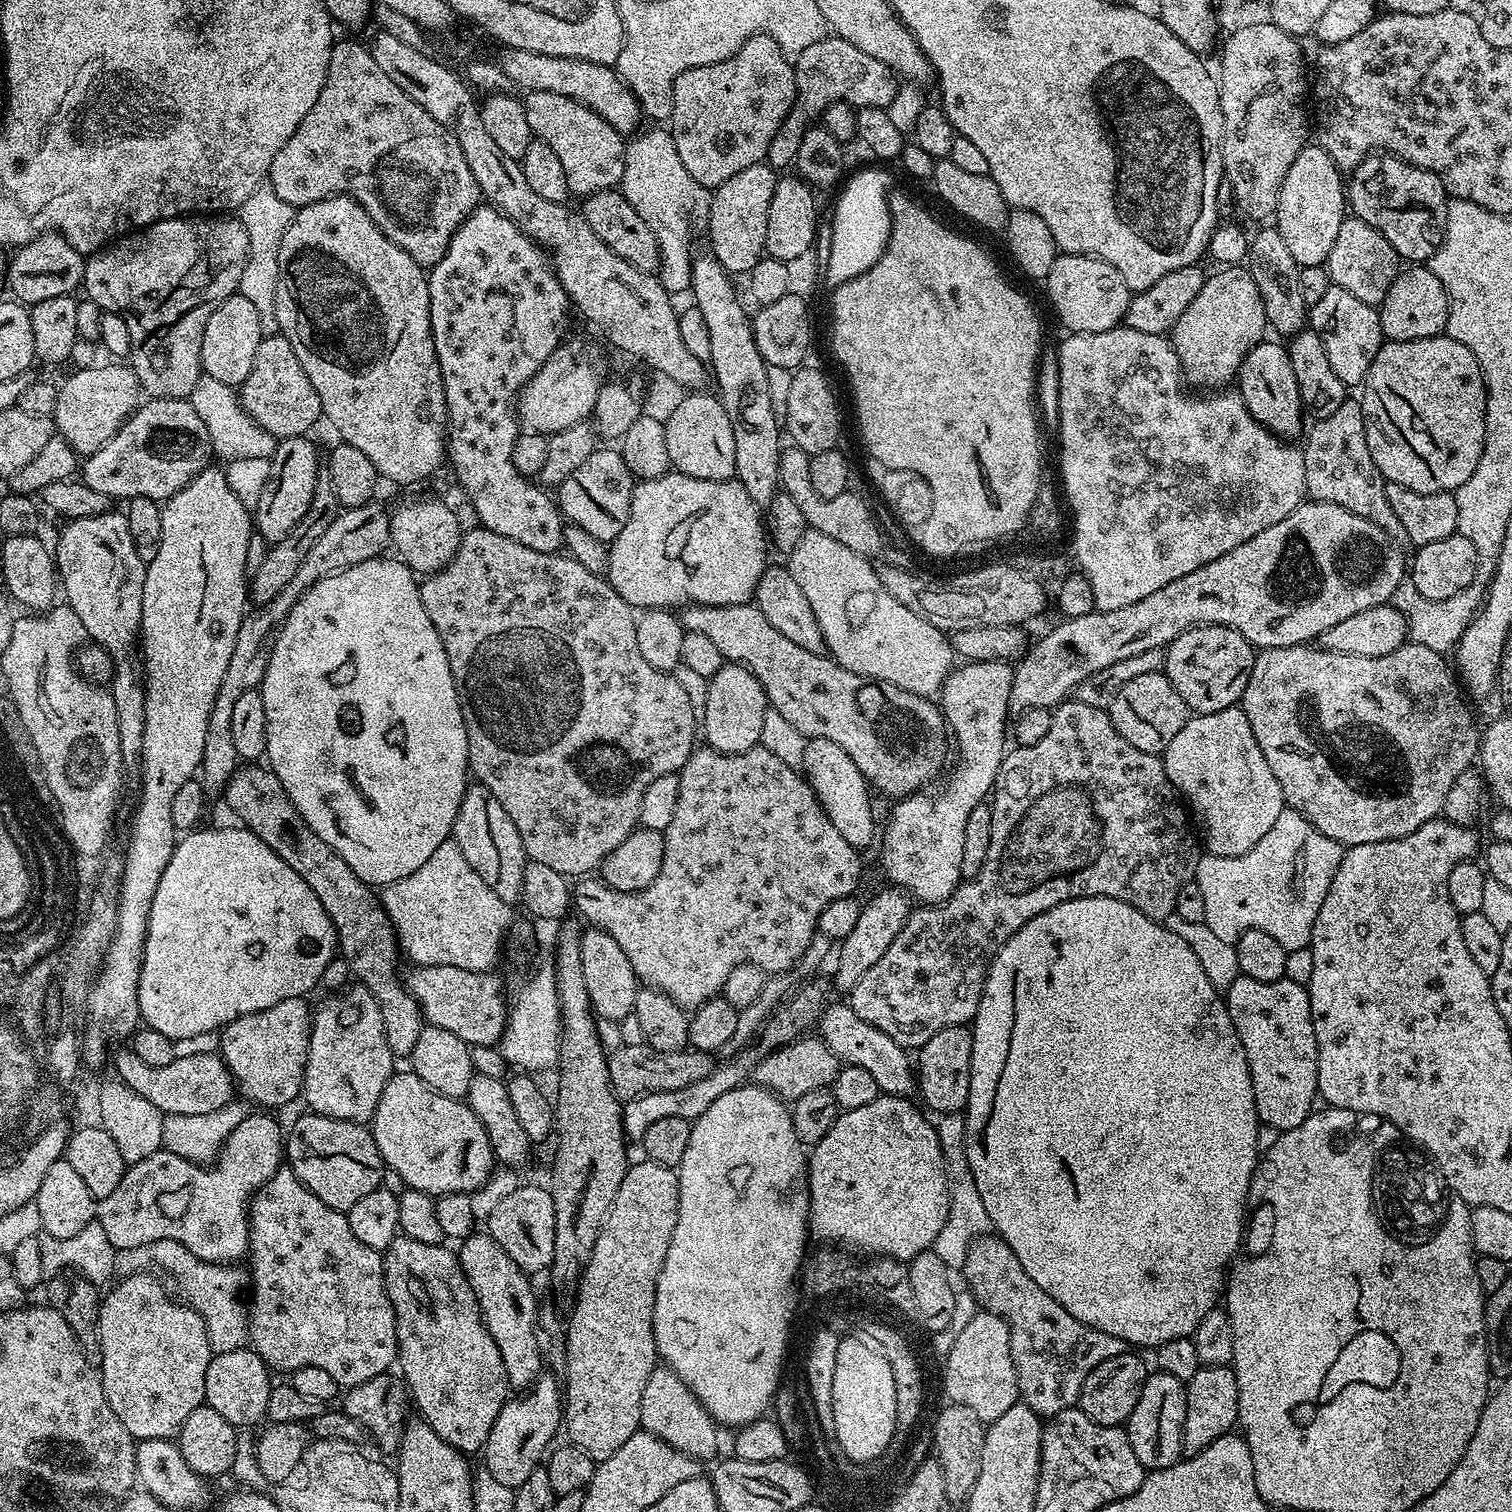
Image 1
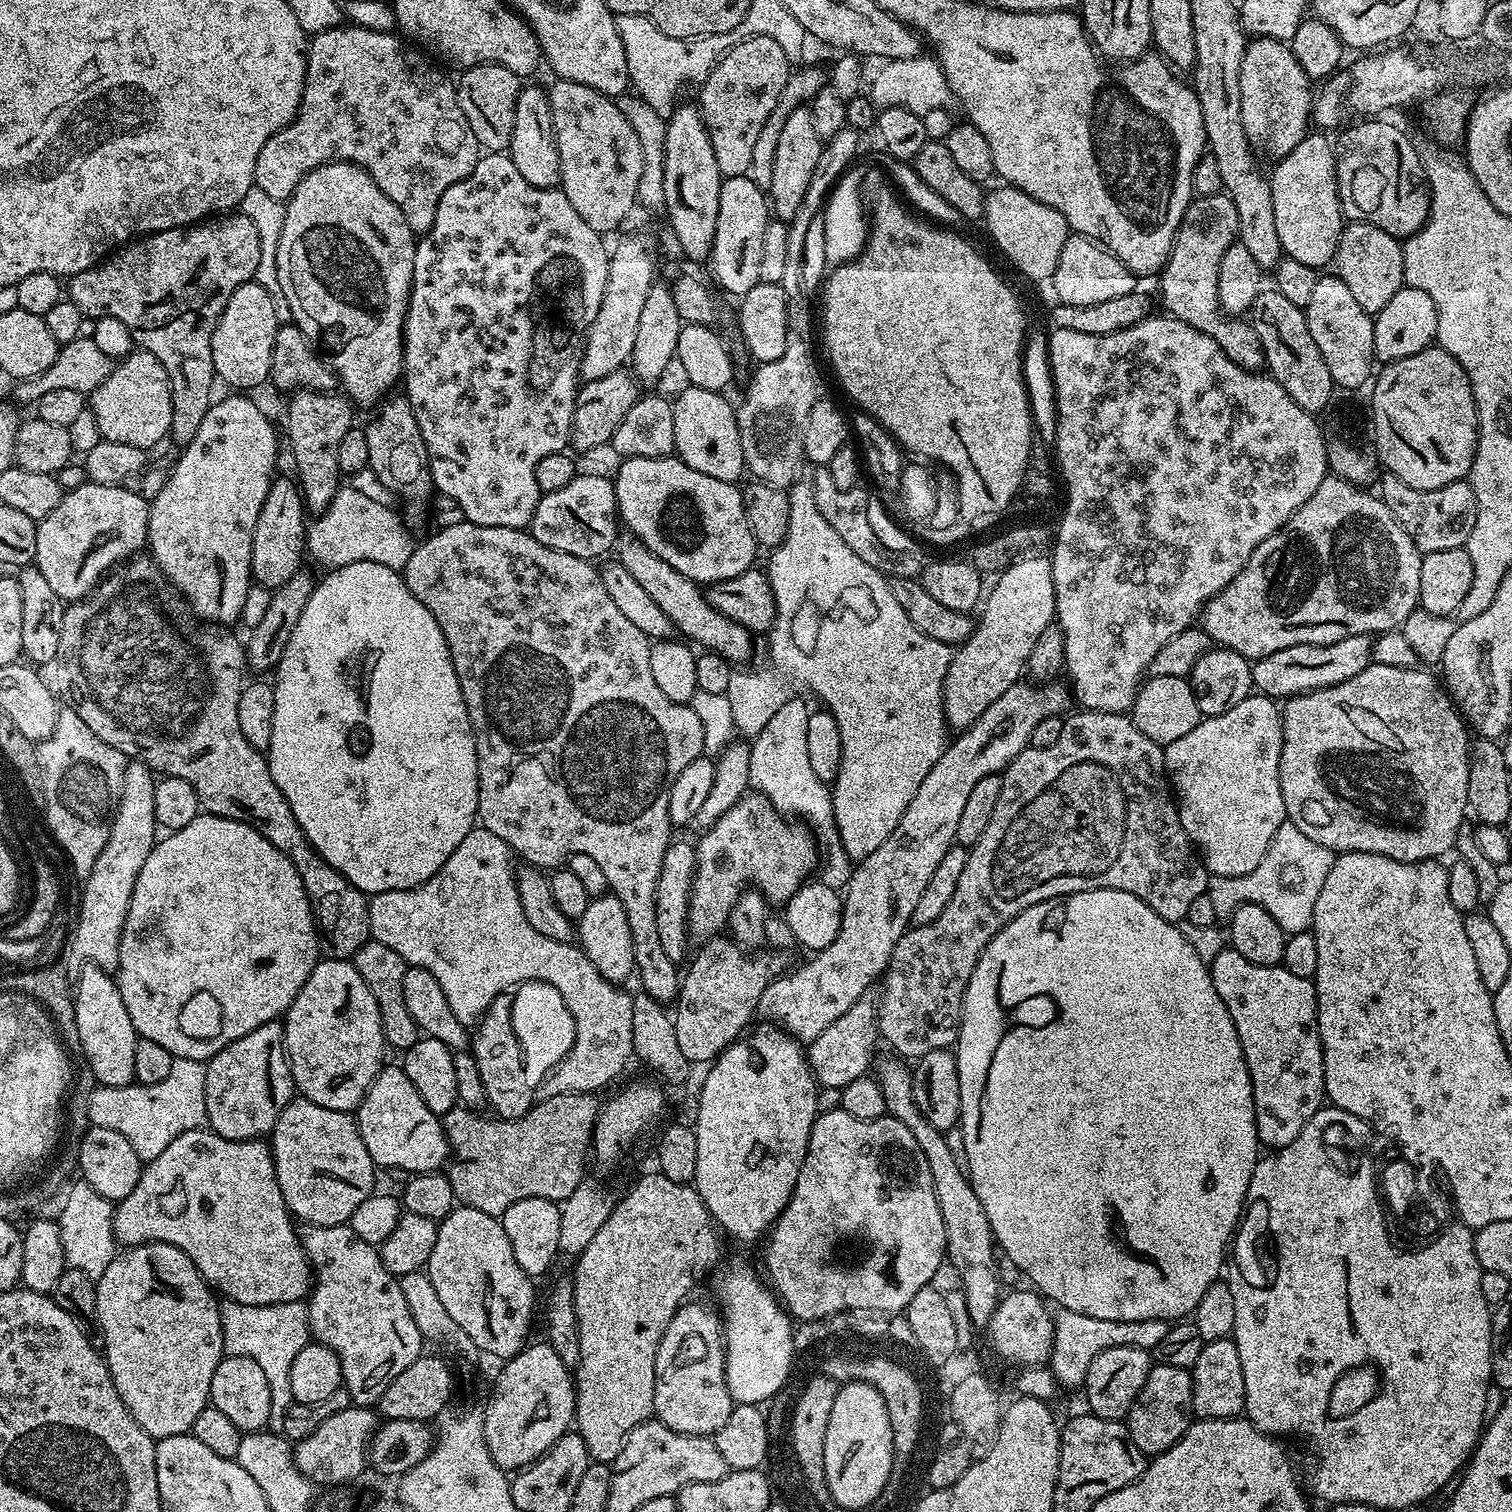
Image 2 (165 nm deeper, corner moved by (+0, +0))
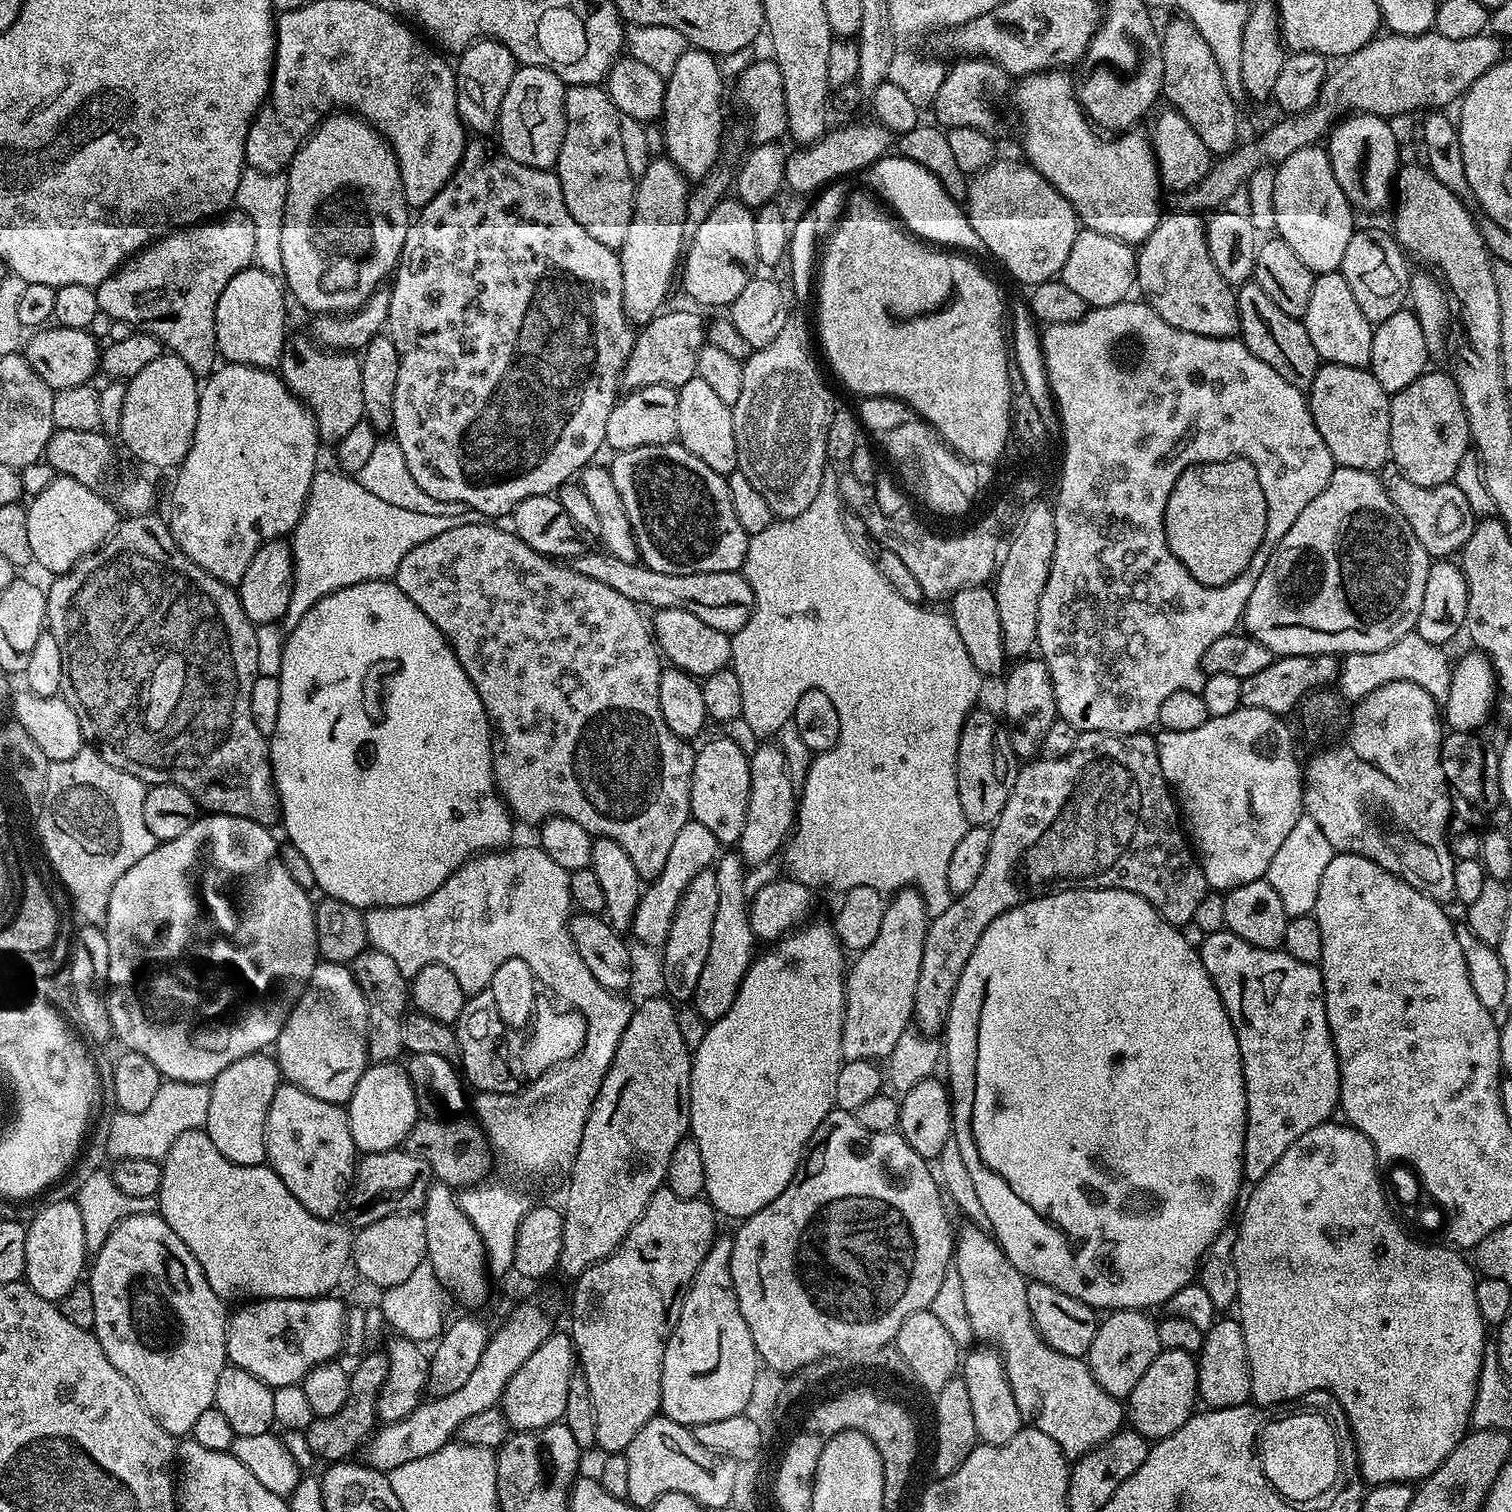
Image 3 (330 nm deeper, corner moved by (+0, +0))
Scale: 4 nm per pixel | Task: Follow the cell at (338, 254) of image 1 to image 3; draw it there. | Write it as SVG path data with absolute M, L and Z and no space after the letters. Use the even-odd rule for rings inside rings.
M340 110L321 119L312 135L294 154L286 175L288 193L282 222L282 280L287 291L296 295L293 296L295 303L312 314L356 311L395 273L408 233L410 209L392 147L363 116Z

